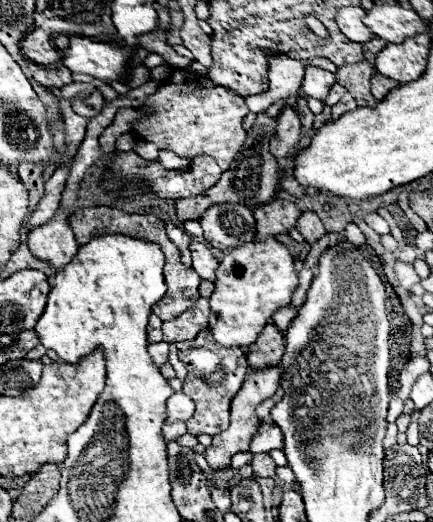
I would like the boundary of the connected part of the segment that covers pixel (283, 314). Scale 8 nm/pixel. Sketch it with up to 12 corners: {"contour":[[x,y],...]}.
{"contour":[[294,304],[274,312],[272,320],[278,324],[280,332],[288,328],[294,320]]}

